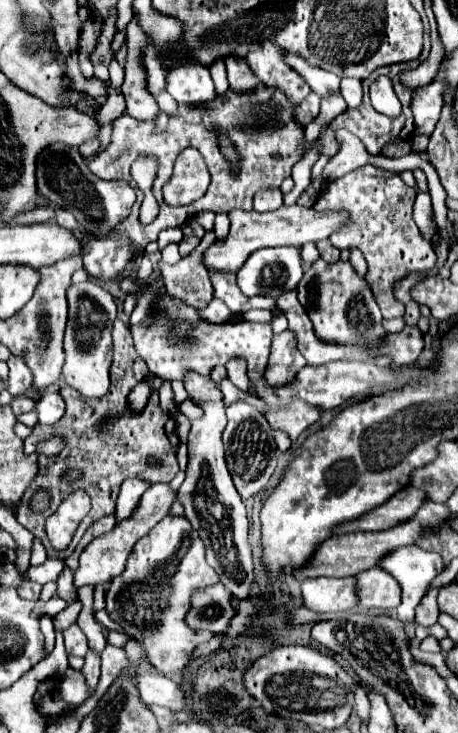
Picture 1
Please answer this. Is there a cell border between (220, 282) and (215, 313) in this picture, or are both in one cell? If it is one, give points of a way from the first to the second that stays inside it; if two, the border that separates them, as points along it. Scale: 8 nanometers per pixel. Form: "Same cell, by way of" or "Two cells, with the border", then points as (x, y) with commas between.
Two cells, with the border (214, 298), (223, 301), (223, 303), (225, 303), (225, 305), (227, 305), (227, 307), (231, 309), (234, 315)

